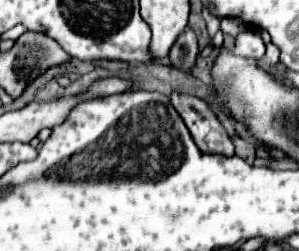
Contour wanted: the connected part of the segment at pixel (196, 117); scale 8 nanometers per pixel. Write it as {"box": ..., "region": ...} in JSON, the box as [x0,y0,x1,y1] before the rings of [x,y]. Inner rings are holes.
{"box":[172,93,234,155],"region":[[[174,93],[172,105],[184,119],[194,143],[202,153],[220,153],[220,155],[234,155],[234,145],[214,115],[214,111],[198,97]]]}

